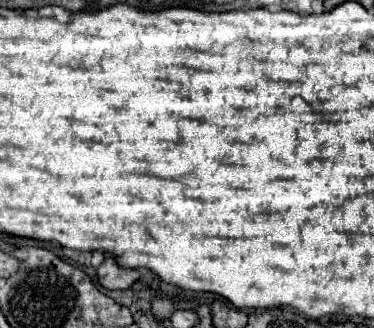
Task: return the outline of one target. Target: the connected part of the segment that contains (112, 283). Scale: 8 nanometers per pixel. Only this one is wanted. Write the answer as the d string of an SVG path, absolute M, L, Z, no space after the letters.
M108 255L104 259L104 263L98 267L96 275L98 275L98 281L106 289L128 289L140 277L140 273L136 269L120 267L116 257L112 257L112 255Z

